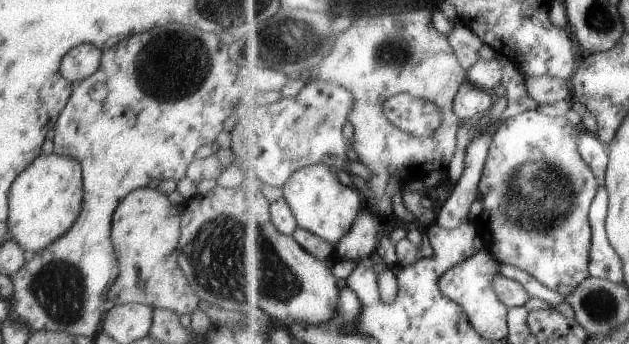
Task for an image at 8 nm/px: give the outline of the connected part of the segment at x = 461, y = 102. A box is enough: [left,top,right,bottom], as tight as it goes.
[456,81,494,123]

